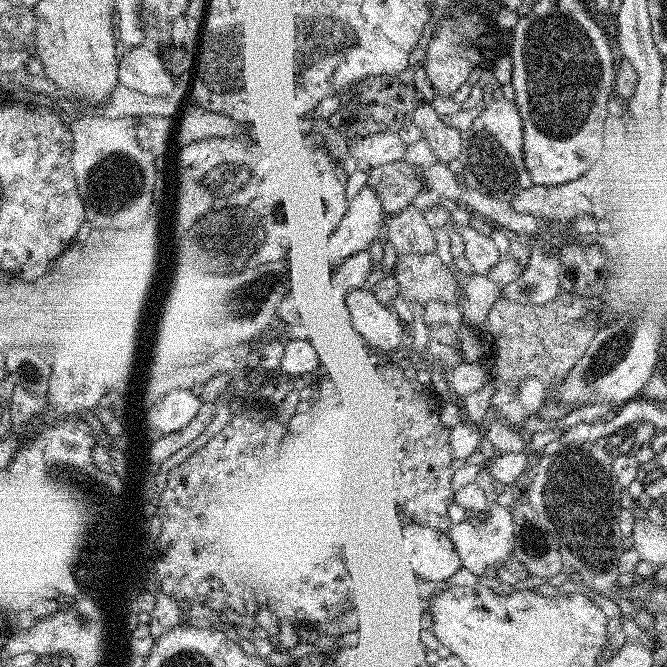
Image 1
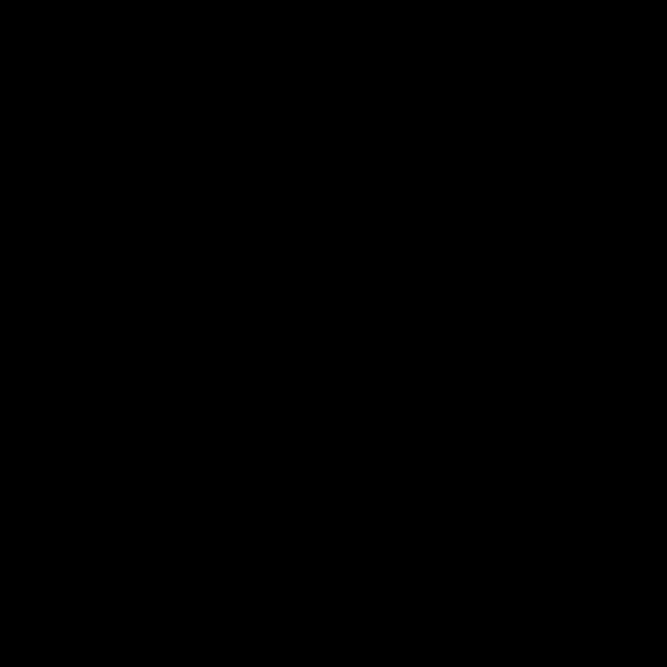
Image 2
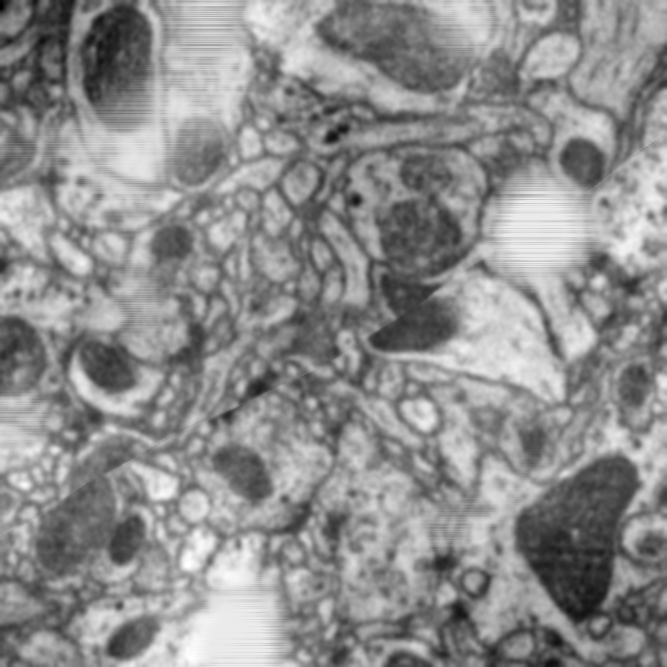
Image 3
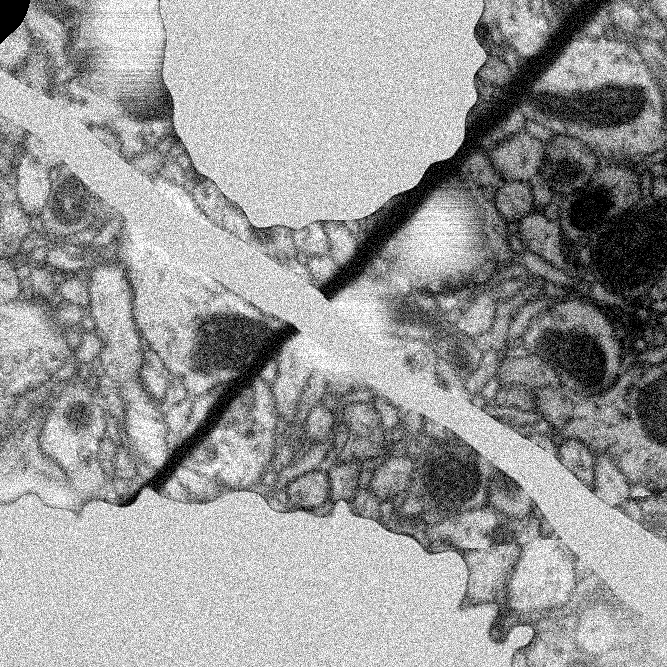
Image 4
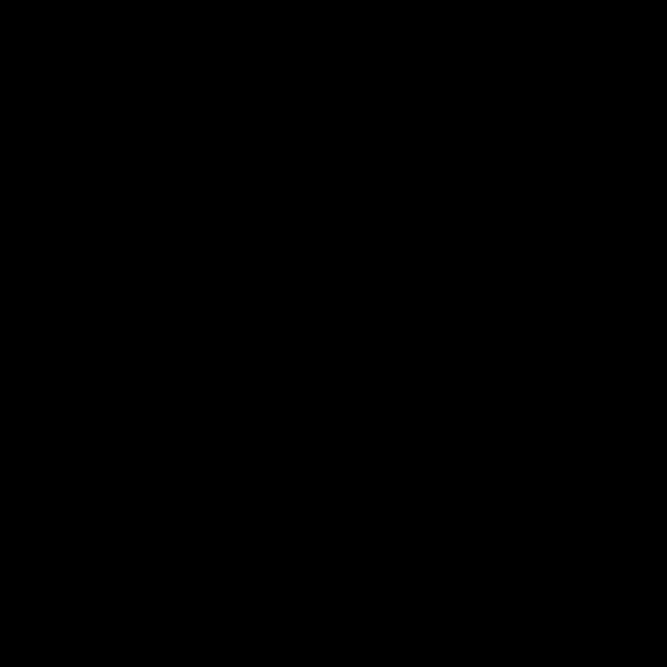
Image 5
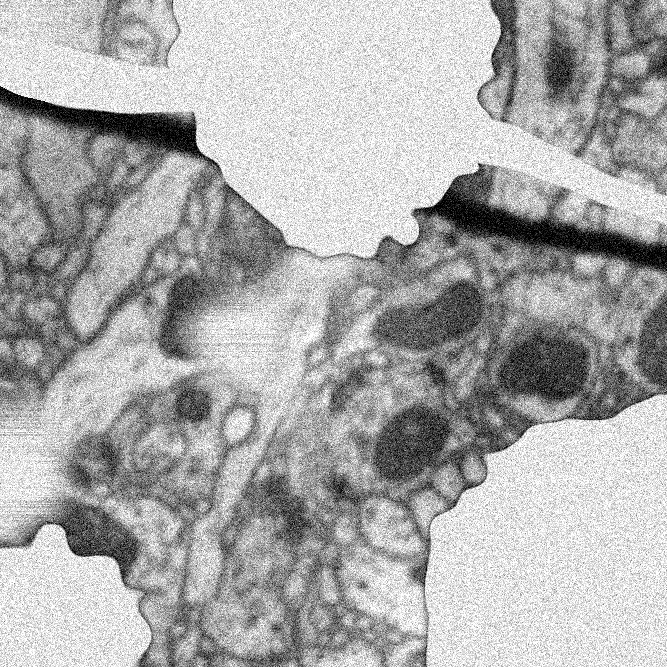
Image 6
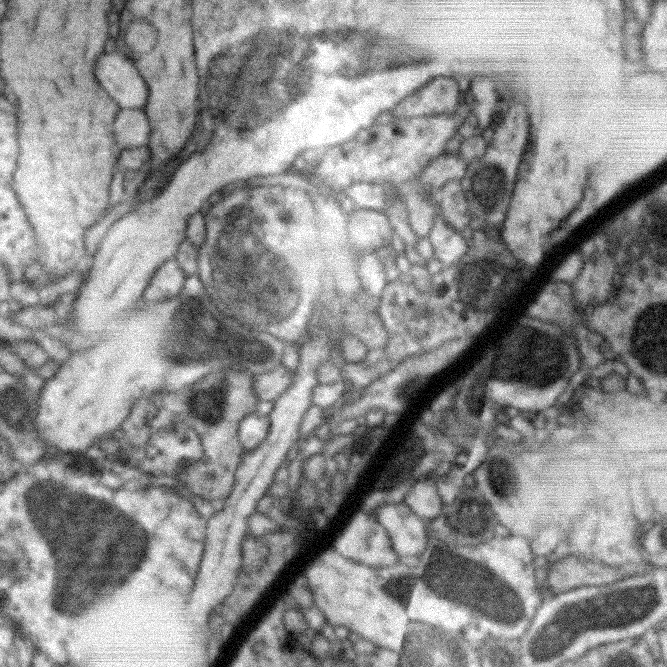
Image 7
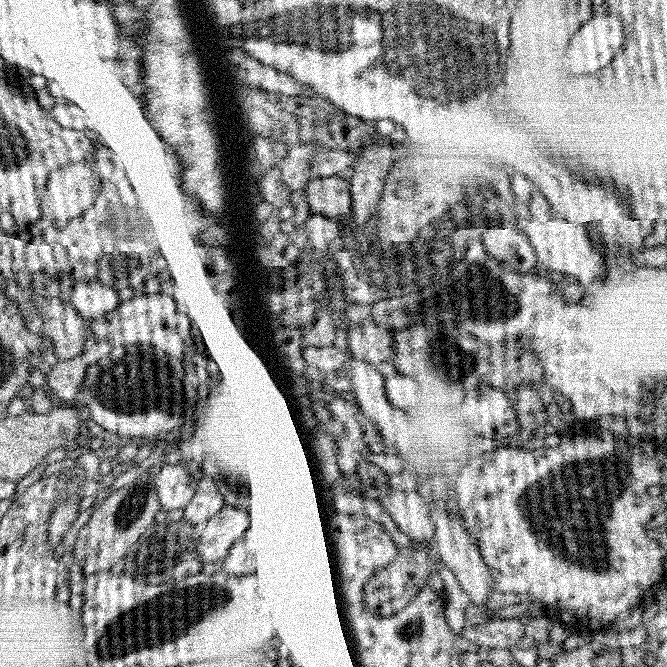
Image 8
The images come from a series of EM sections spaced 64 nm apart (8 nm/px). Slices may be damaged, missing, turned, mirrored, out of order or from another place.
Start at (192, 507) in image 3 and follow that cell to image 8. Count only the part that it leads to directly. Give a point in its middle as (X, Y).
(203, 503)

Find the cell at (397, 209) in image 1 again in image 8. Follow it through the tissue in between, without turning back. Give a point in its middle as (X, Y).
(325, 196)

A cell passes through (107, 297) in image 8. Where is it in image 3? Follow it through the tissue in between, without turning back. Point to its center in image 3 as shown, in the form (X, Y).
(66, 253)

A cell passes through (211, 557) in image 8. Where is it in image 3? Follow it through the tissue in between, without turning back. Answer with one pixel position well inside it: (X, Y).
(199, 541)

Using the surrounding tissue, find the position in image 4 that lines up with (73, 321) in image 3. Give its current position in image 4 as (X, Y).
(601, 418)

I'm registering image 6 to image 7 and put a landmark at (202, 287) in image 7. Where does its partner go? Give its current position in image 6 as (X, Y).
(196, 268)

